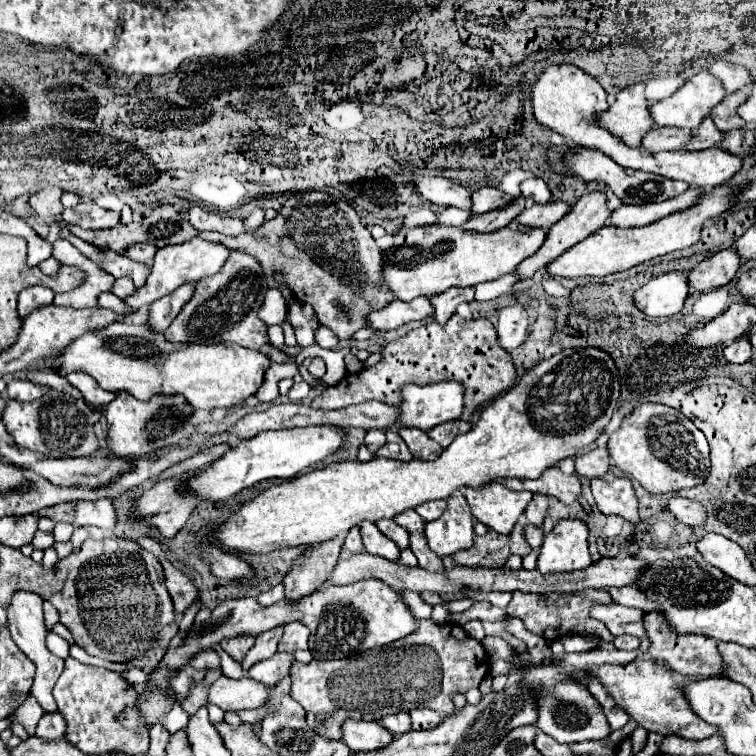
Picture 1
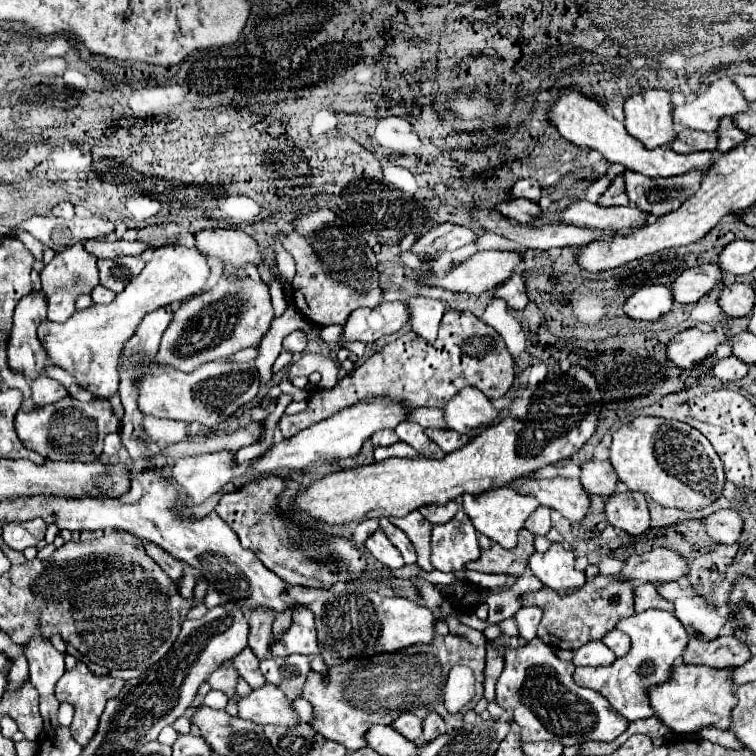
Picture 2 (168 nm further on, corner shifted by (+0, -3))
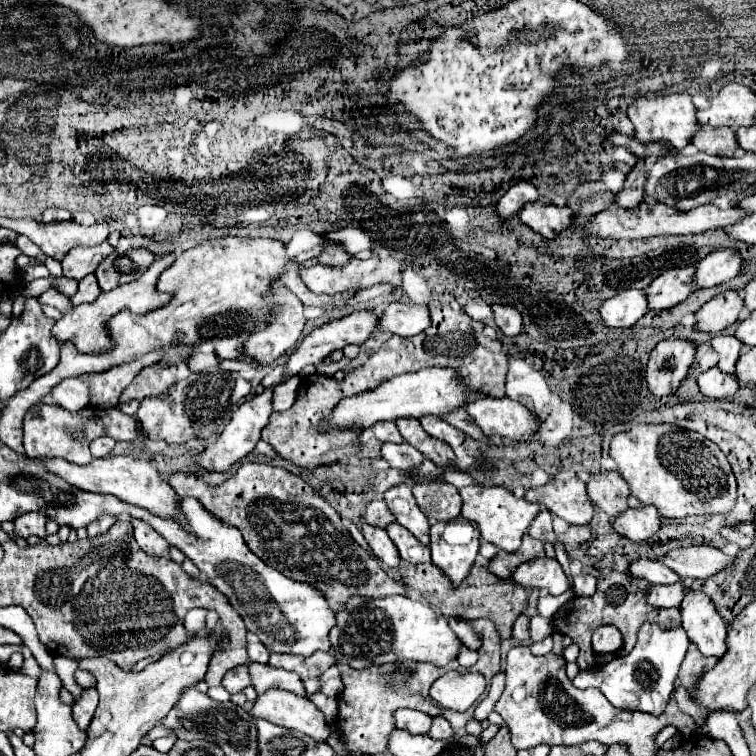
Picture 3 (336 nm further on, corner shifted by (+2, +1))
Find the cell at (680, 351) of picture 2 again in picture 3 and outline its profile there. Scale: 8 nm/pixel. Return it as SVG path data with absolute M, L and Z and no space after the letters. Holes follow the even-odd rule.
M683 339L661 341L649 355L647 387L655 397L673 395L695 357L695 343Z

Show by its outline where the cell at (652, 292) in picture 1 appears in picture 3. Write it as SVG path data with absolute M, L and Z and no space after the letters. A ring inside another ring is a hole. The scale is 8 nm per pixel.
M639 289L621 291L615 297L605 299L599 313L609 327L633 327L647 313L647 297Z

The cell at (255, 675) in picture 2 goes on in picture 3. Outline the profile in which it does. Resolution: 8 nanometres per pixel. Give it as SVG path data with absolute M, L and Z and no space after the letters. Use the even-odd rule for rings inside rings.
M249 663L249 673L253 679L253 687L259 695L263 695L269 689L285 689L295 695L307 697L305 687L295 673L289 673L285 669L275 669L269 665L259 665L259 663Z

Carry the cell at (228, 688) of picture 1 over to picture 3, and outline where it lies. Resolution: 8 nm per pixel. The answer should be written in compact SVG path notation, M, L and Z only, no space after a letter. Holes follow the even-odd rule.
M271 689L265 695L259 695L249 713L275 725L301 731L317 743L327 743L333 733L325 715L307 697L297 697L283 689Z

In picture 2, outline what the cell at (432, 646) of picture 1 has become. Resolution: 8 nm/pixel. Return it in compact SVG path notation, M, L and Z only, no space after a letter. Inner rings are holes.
M435 635L435 643L417 643L415 647L405 647L403 651L373 655L369 657L369 667L345 665L329 667L327 675L311 673L303 687L303 699L313 705L311 727L325 739L345 745L349 751L365 747L363 735L377 723L391 725L401 713L413 711L423 717L425 713L439 713L451 729L463 725L463 715L472 710L484 695L484 669L486 649L473 647L465 637L459 635ZM465 665L475 673L475 697L459 713L449 713L445 709L445 683L451 667Z

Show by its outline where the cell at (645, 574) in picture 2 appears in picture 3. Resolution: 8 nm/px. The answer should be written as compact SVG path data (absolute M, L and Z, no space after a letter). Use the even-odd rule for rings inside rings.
M691 545L673 549L661 563L683 579L707 579L733 565L735 559L709 545Z

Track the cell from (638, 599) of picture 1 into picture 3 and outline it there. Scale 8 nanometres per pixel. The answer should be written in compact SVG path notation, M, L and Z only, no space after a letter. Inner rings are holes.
M655 585L647 597L647 603L653 607L679 607L683 599L683 585Z

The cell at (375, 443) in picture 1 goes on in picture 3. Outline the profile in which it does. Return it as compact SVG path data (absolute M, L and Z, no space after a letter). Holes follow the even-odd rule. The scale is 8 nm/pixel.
M375 423L373 433L379 441L393 441L393 443L403 443L403 435L397 431L395 423Z

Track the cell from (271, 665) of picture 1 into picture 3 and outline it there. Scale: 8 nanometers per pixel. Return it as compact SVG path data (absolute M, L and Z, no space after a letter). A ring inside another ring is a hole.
M323 651L313 653L311 657L271 653L269 665L271 667L281 667L281 669L287 669L287 671L295 671L301 677L307 693L313 695L321 689L321 675L325 673L327 667L337 665L337 659L331 653L323 653Z

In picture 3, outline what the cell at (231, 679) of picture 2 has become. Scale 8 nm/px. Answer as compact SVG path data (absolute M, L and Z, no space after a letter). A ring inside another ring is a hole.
M247 665L235 667L235 669L231 669L231 671L223 677L223 687L225 687L229 693L243 691L243 689L249 687L249 685L251 685L251 679L249 679L249 669L247 669Z

